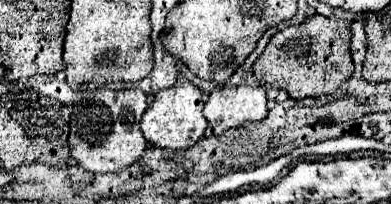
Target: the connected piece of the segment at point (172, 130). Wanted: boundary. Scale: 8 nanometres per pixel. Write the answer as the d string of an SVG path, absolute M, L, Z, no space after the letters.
M179 73L177 81L173 87L163 89L155 95L151 107L143 113L141 119L141 133L147 139L149 145L153 147L167 147L167 149L187 149L195 145L205 129L207 129L207 119L203 117L203 93L199 87L195 87L189 79Z

